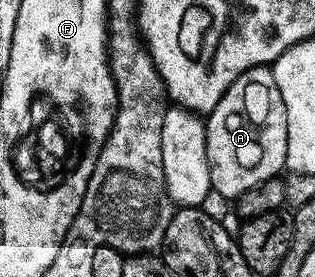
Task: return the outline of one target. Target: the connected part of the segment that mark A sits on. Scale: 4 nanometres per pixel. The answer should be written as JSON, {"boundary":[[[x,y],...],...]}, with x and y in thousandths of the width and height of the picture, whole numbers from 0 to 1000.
{"boundary":[[[813,238],[771,260],[771,274],[721,318],[695,375],[657,415],[651,516],[667,675],[730,722],[883,639],[905,614],[911,390],[854,238]]]}

